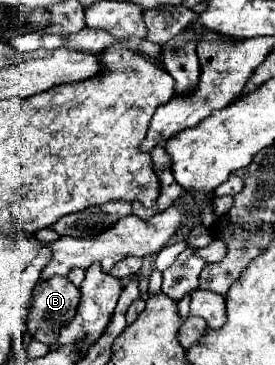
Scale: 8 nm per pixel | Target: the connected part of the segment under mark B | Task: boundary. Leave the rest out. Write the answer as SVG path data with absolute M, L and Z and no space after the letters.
M65 276L39 282L29 310L29 334L45 346L57 346L57 330L73 320L79 300L79 288Z

